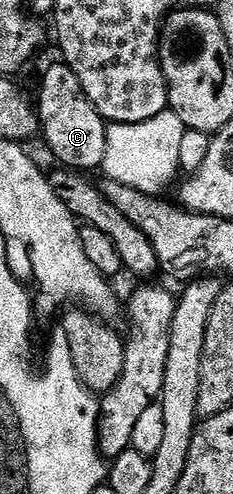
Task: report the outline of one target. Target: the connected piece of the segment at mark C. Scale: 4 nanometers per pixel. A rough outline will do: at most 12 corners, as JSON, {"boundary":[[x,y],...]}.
{"boundary":[[56,61],[39,83],[41,139],[56,164],[105,161],[109,123]]}

